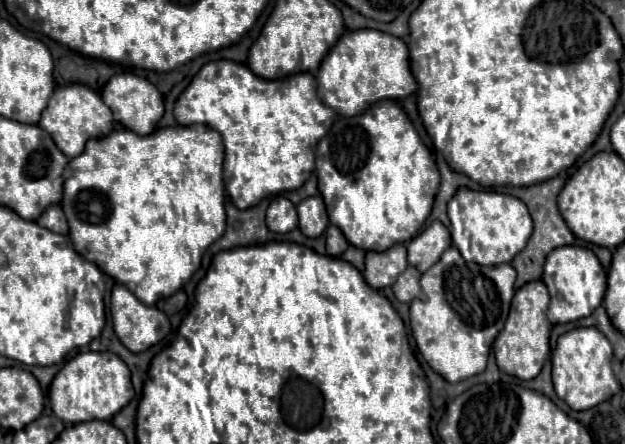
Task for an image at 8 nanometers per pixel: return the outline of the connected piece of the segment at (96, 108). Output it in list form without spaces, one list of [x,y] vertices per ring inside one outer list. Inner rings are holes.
[[[68,84],[56,87],[41,116],[39,126],[51,134],[53,142],[57,142],[57,148],[65,156],[75,158],[83,152],[87,140],[103,138],[113,130],[113,116],[111,116],[111,110],[101,102],[101,96],[95,90],[83,84]]]

